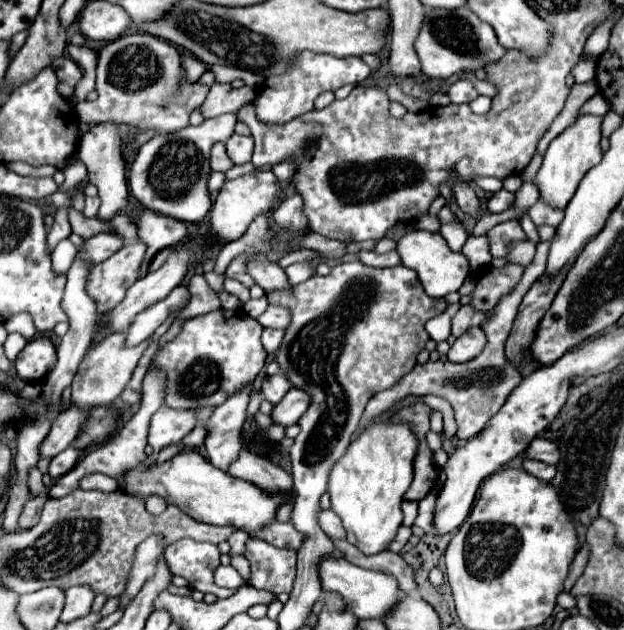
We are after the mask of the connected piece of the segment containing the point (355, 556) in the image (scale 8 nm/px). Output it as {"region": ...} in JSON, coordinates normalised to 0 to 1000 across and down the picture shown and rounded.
{"region":[[[540,859],[537,865],[540,865],[540,871],[546,871],[553,878],[553,887],[559,894],[569,894],[572,900],[582,900],[582,903],[614,906],[614,910],[633,916],[639,925],[639,935],[649,944],[659,944],[662,938],[668,938],[662,903],[643,887],[643,881],[623,878],[623,875],[614,875],[604,881],[585,881],[585,878],[575,878],[575,871],[569,871],[569,865],[563,865],[556,859]]]}

